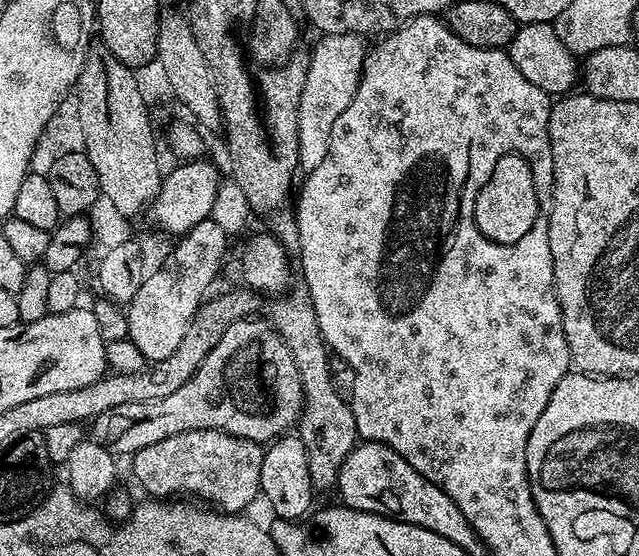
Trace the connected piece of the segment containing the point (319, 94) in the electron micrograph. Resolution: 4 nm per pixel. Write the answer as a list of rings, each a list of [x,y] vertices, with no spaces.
[[[327,34],[318,37],[317,47],[308,55],[309,67],[307,78],[303,85],[303,96],[299,105],[299,160],[302,171],[308,172],[319,168],[319,163],[327,156],[327,148],[331,148],[331,128],[335,128],[335,120],[343,116],[347,104],[355,96],[361,83],[361,71],[365,69],[365,56],[367,53],[366,39],[359,34]]]

